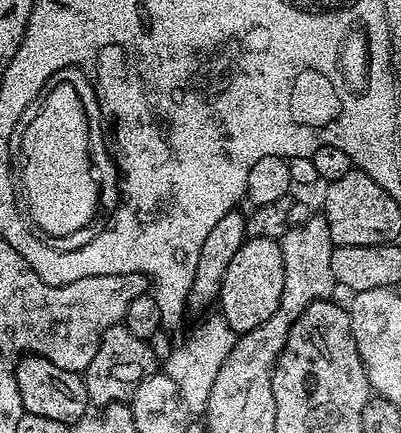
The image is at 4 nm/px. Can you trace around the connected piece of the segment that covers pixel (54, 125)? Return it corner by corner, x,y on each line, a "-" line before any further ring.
56,86
52,94
44,94
44,98
36,98
32,106
28,106
28,114
20,118
20,130
16,130
16,170
20,170
20,182
24,182
24,194
28,194
28,206
32,206
32,218
36,218
44,229
51,233
68,233
76,229
80,222
88,222
88,214
92,214
92,178
88,178
88,162
84,162
84,114
80,114
80,102
76,102
76,94
68,90
68,86

